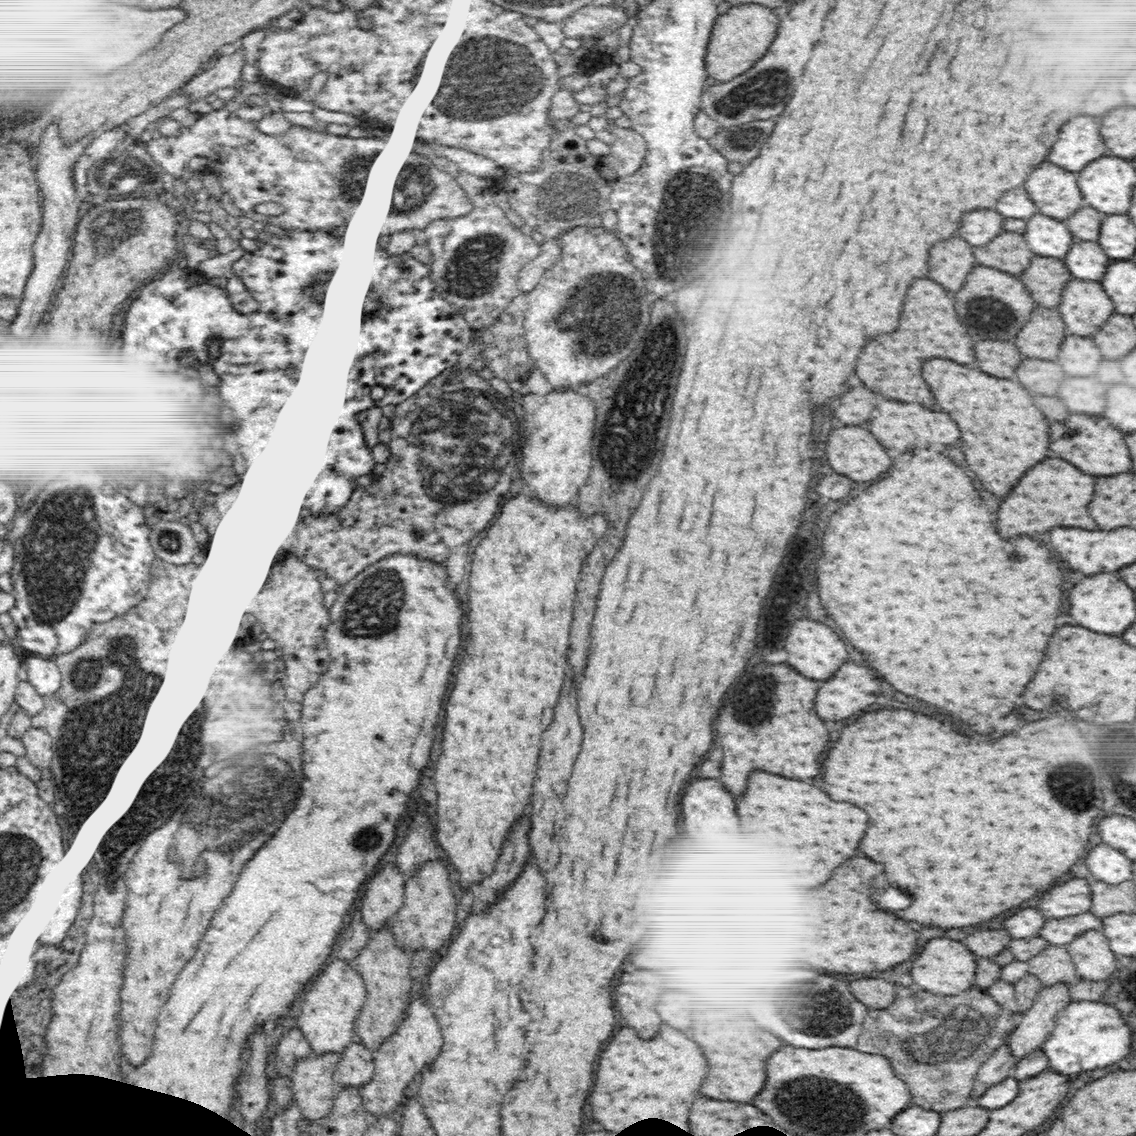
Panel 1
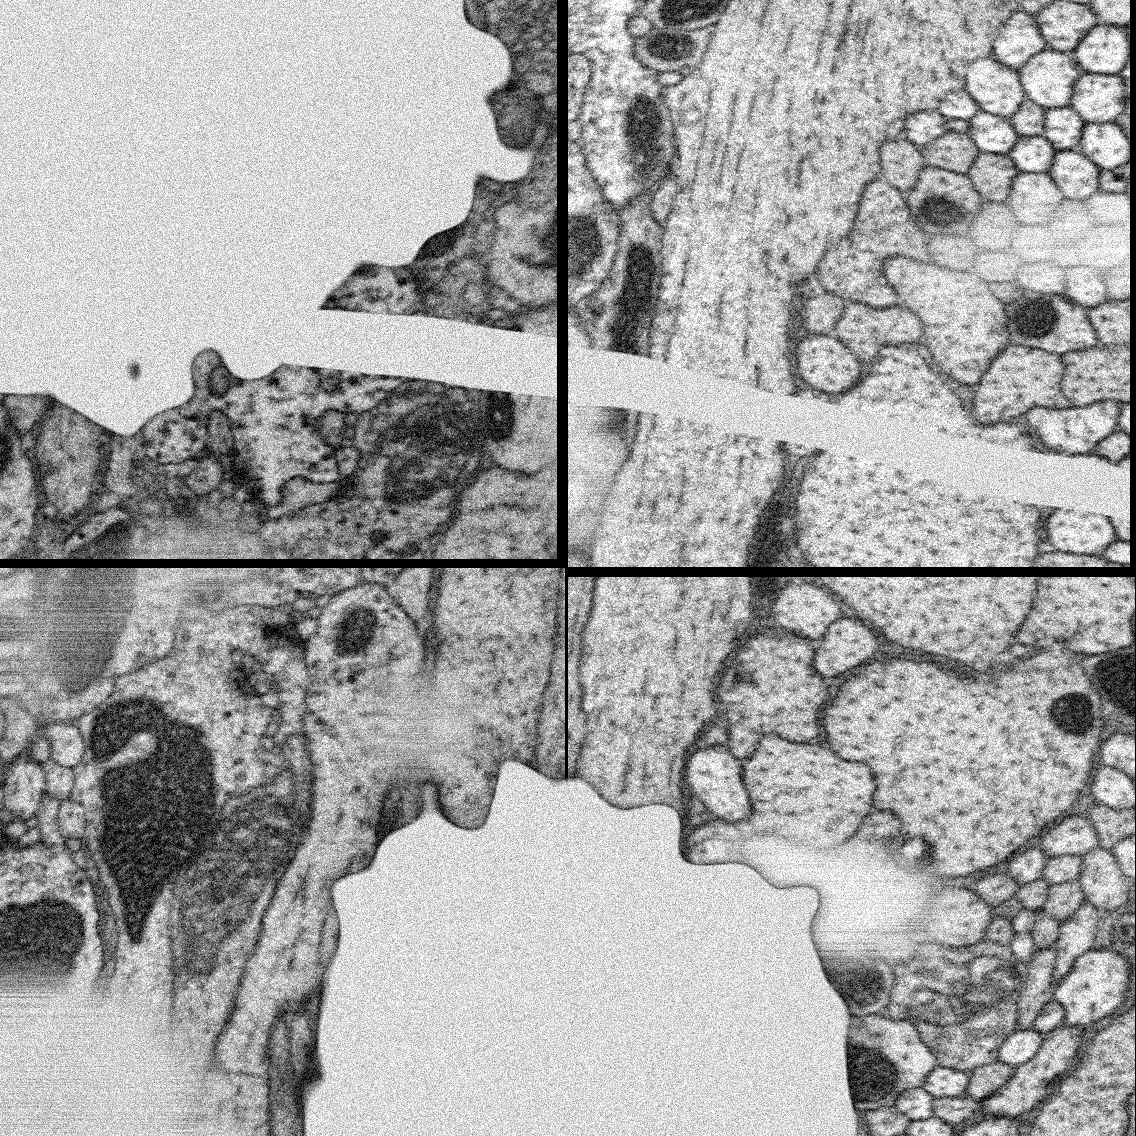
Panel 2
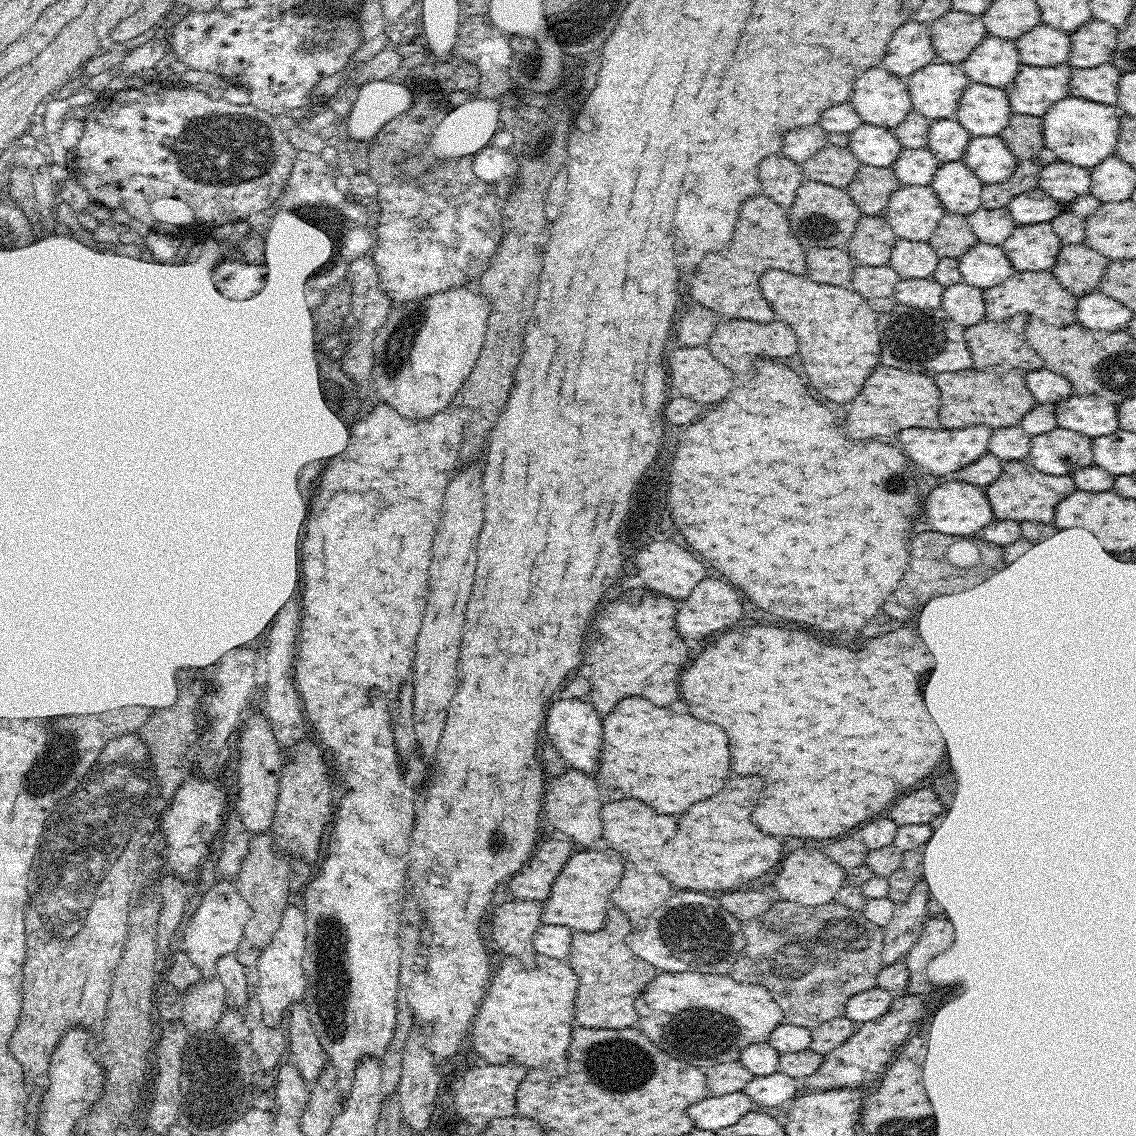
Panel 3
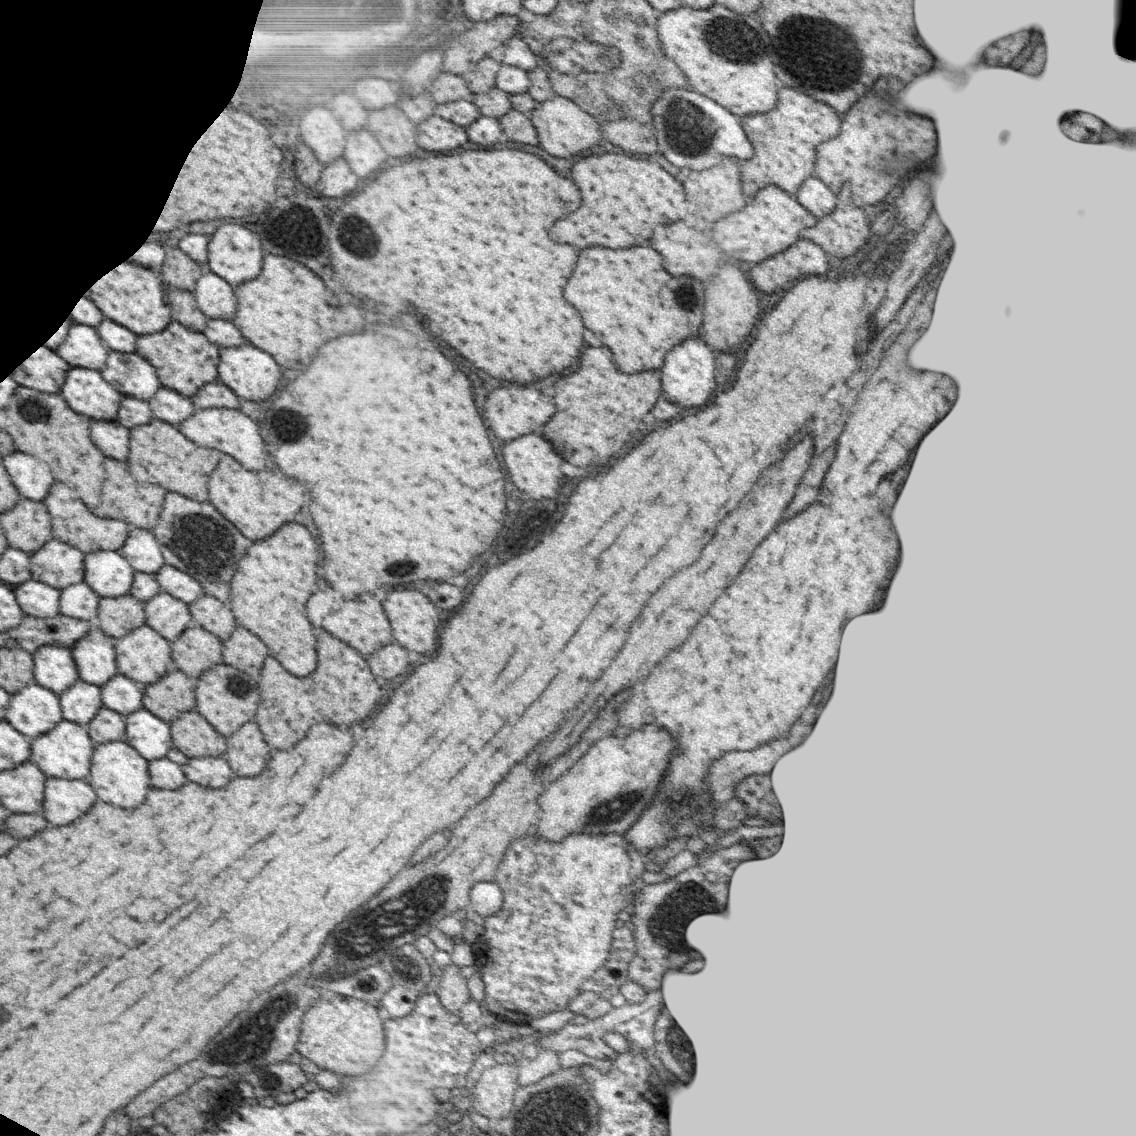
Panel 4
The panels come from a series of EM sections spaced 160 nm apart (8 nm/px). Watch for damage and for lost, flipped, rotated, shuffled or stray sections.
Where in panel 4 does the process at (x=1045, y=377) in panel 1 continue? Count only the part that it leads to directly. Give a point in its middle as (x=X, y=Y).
(x=211, y=613)

